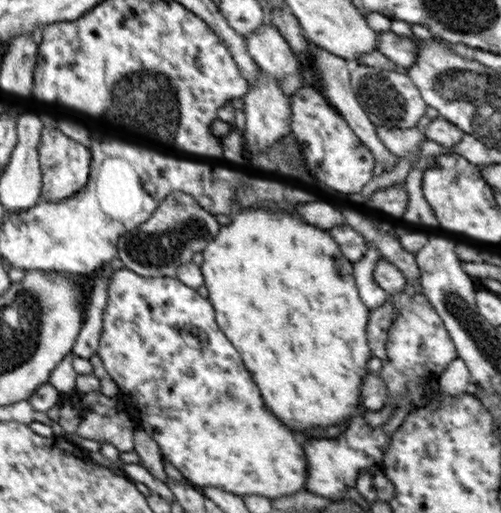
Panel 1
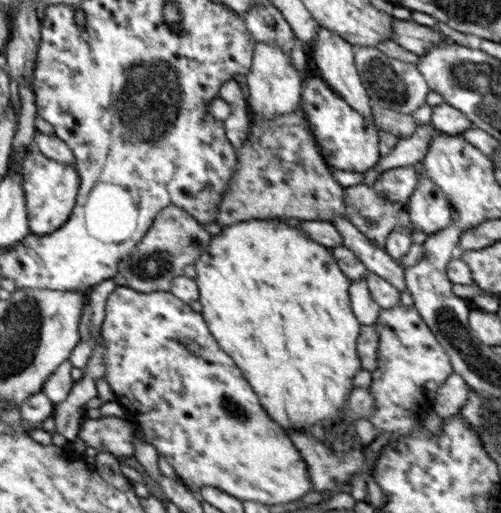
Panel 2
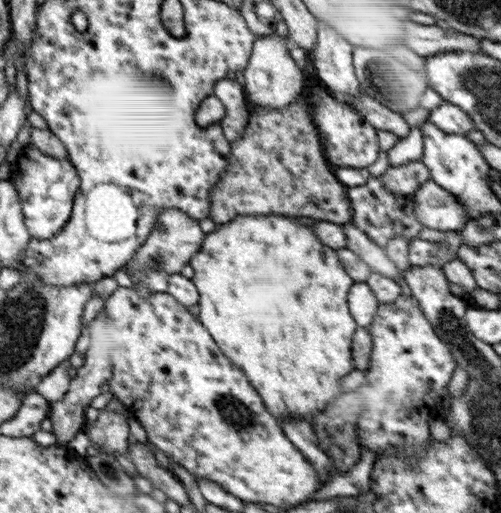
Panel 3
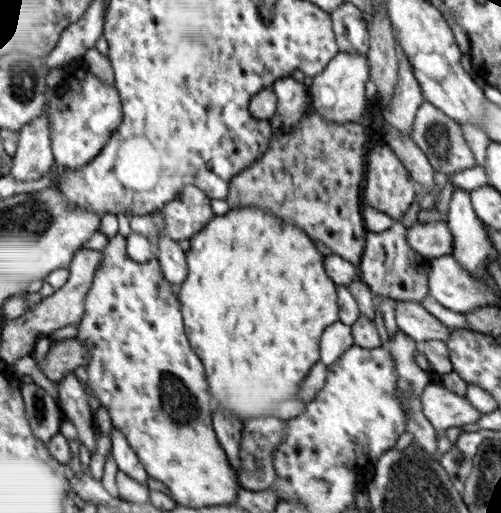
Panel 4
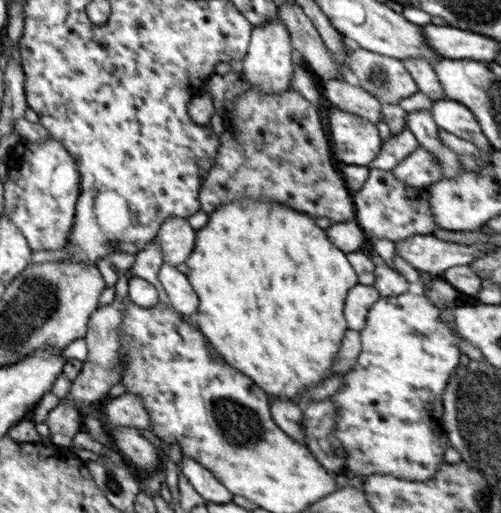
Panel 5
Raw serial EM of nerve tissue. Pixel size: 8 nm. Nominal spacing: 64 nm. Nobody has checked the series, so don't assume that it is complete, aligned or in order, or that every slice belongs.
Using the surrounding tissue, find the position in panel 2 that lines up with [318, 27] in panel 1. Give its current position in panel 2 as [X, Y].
[323, 11]

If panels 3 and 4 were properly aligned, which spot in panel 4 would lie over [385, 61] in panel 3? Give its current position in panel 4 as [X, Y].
[449, 126]

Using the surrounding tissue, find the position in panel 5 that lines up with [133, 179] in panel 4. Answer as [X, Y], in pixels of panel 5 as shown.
[112, 229]

